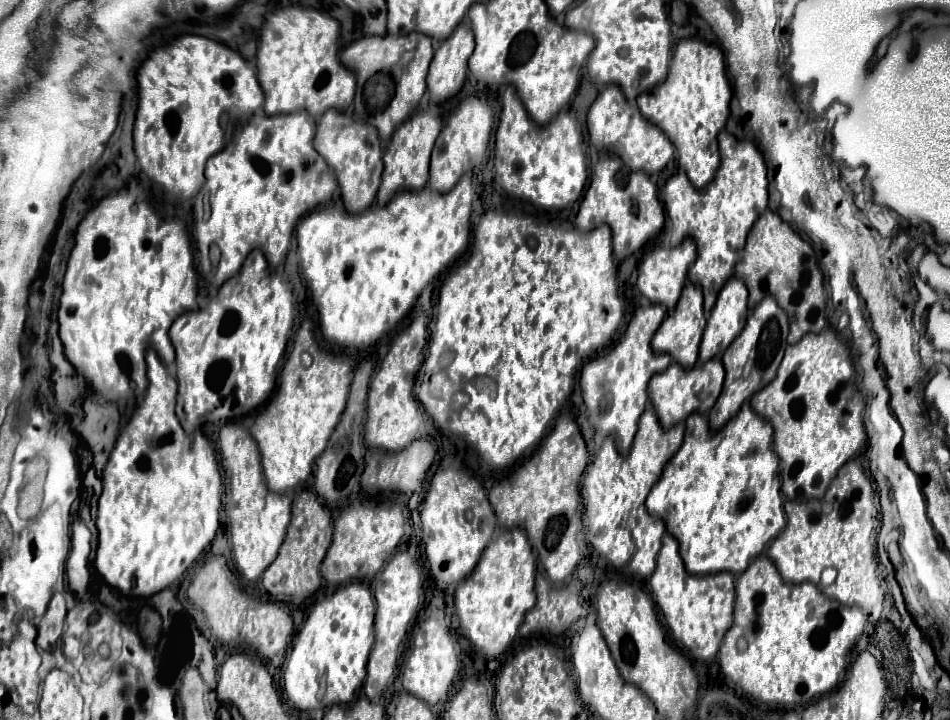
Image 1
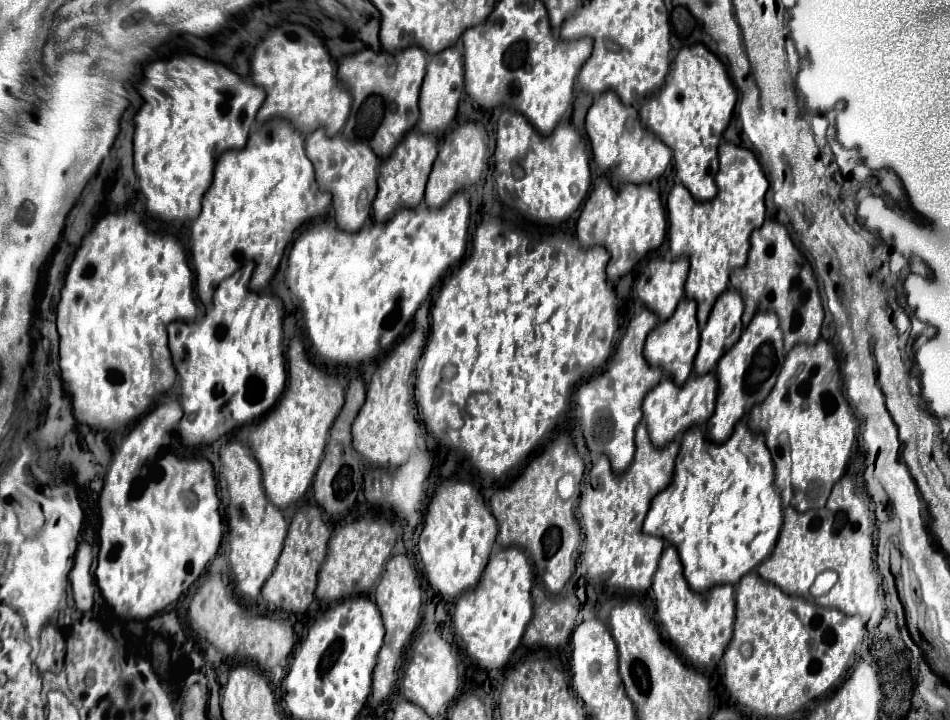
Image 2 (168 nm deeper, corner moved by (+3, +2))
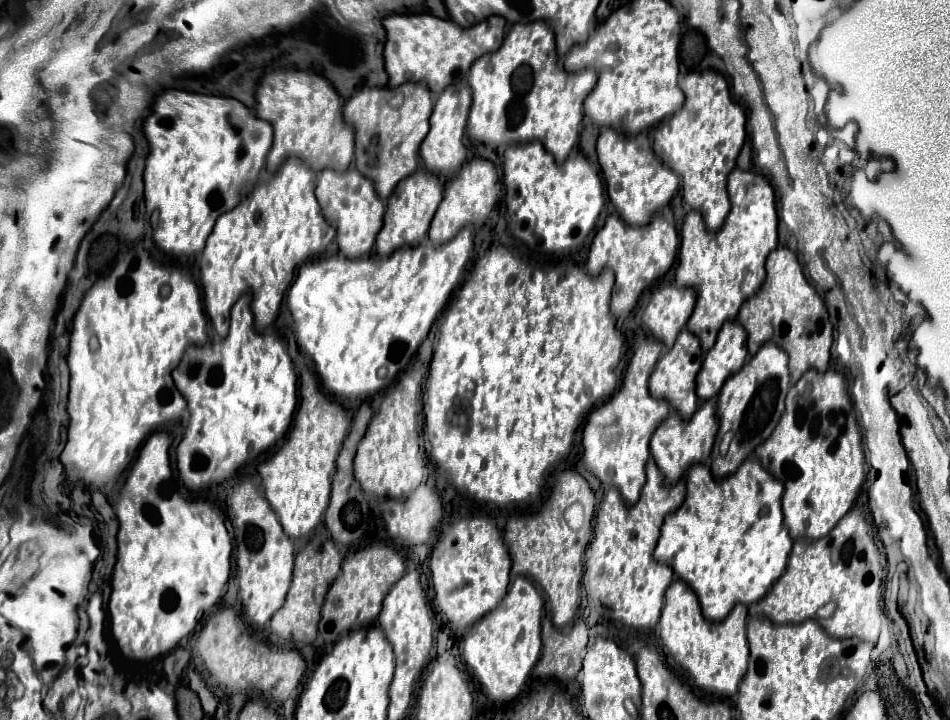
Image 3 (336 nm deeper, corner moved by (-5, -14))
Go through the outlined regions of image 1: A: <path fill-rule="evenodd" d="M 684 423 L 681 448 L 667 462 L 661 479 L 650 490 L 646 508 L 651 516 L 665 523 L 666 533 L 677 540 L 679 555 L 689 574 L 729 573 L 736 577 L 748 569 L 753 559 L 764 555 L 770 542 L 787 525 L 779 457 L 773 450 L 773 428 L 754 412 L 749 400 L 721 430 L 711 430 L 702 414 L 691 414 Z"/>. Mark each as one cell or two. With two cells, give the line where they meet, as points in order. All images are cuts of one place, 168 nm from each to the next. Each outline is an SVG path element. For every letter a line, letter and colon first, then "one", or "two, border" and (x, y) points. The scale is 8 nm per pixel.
A: one

